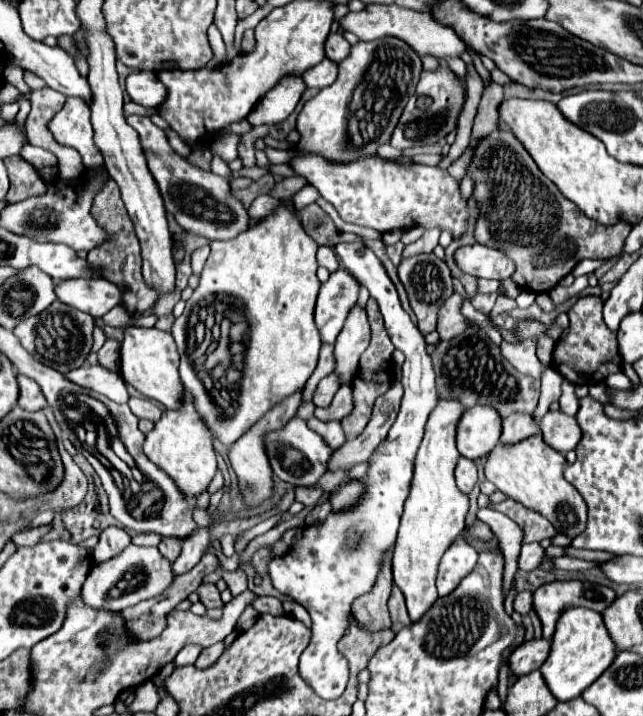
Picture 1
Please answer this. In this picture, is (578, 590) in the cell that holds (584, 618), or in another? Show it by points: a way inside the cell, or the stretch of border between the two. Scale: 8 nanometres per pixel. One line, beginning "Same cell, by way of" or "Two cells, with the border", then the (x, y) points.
Two cells, with the border (550, 640), (553, 638), (559, 617), (567, 609), (584, 606), (584, 608), (601, 612)

